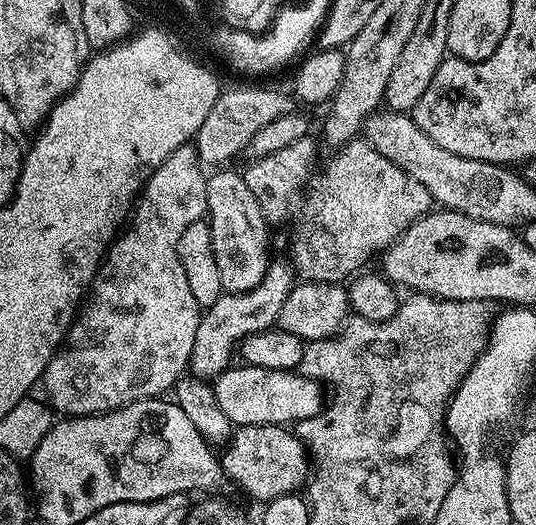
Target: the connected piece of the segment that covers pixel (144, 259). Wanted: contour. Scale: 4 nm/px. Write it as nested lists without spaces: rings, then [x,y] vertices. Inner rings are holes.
[[[187,143],[179,146],[179,150],[163,162],[163,166],[153,171],[145,183],[143,195],[136,201],[127,227],[105,253],[93,287],[75,317],[75,324],[85,328],[85,333],[80,336],[70,331],[67,343],[57,349],[45,367],[44,395],[58,413],[65,412],[61,414],[66,417],[94,416],[112,412],[137,400],[161,398],[186,375],[191,350],[195,346],[195,330],[199,330],[203,310],[187,287],[187,274],[183,270],[183,262],[179,262],[177,247],[183,230],[206,215],[206,206],[207,172],[197,158],[196,147]]]

